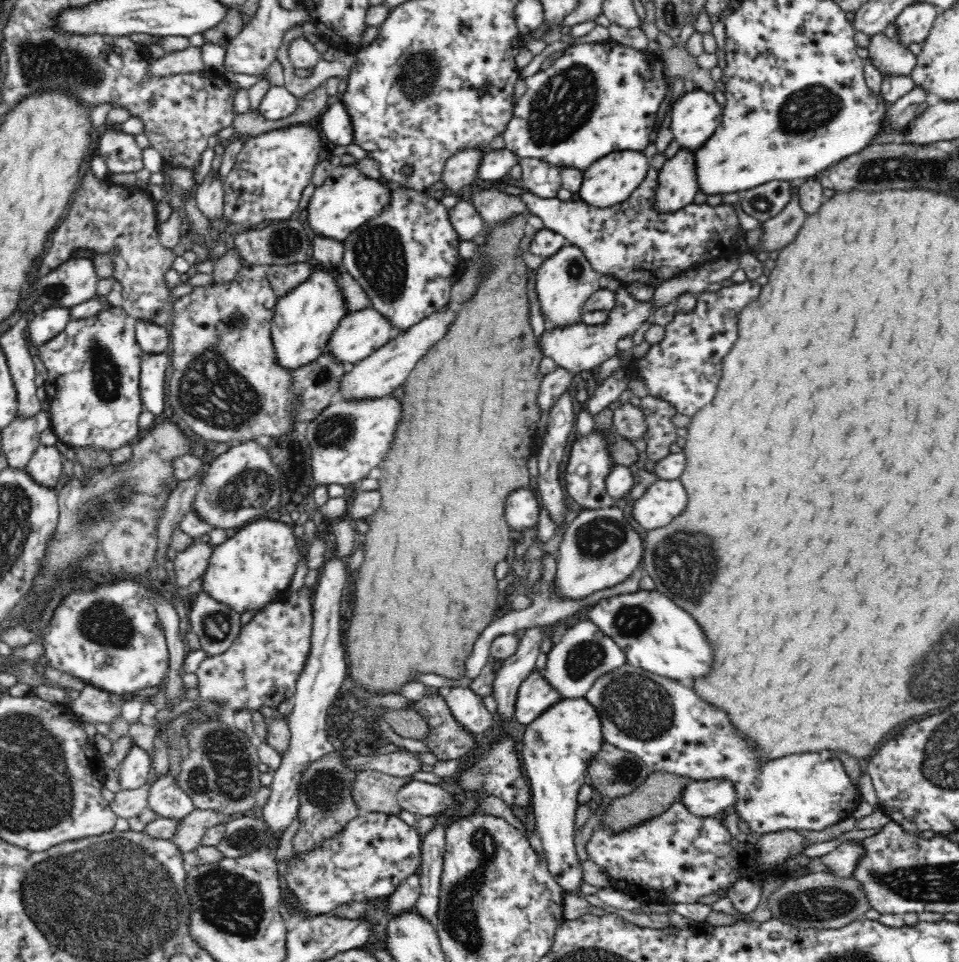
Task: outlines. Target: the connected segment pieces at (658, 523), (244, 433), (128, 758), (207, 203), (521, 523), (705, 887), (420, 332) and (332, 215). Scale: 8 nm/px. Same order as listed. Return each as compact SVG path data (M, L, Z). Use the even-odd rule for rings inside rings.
M679 478L658 479L632 503L631 518L634 518L645 531L652 531L670 524L671 519L684 512L686 504L688 504L688 495Z
M264 265L244 266L236 275L234 280L224 284L210 283L204 286L194 287L188 294L183 295L173 301L172 328L170 328L170 342L173 346L170 362L172 370L168 372L168 400L170 407L177 419L188 432L192 432L206 444L214 445L220 442L230 442L237 444L258 440L260 436L280 436L292 427L290 421L290 410L294 406L294 393L292 393L292 371L280 366L276 360L276 351L272 343L271 323L275 315L276 303L279 296L272 290L269 283L268 267Z
M133 743L121 762L118 776L120 790L137 789L139 786L145 785L152 776L150 764L152 764L152 760L146 750Z
M210 173L204 178L204 182L198 186L195 195L196 207L212 225L223 224L224 194L219 174L212 175Z
M519 488L506 498L504 516L512 532L525 533L538 529L539 514L538 498L528 488Z
M680 800L673 802L671 808L668 808L668 810L666 810L666 812L664 812L662 815L647 820L644 823L639 824L637 827L629 828L620 834L614 833L611 835L610 832L606 830L595 830L588 840L585 848L587 850L589 859L598 866L602 867L611 876L612 886L616 887L617 889L623 889L624 891L629 892L631 895L641 901L662 902L662 904L668 906L680 904L680 902L694 904L698 902L698 898L702 898L702 896L706 896L707 894L712 894L714 890L718 890L718 888L730 887L739 880L746 879L748 881L755 881L755 878L752 878L752 874L756 874L756 870L758 869L758 862L755 858L756 851L753 844L746 843L744 845L736 840L736 838L732 837L732 834L730 834L727 827L721 824L721 820L719 818L700 818L692 815L685 808L685 805L680 802Z
M448 308L448 312L442 312L442 309L440 309L436 314L432 314L430 318L422 319L408 332L395 334L376 352L347 368L342 380L340 380L340 390L336 399L363 401L366 399L381 399L383 396L390 395L393 390L405 383L405 380L414 370L416 362L426 354L426 350L430 346L434 346L446 334L446 328L450 326L450 320L454 320L454 312L450 312L450 308Z
M339 165L326 179L326 184L316 187L314 195L306 207L307 227L313 236L343 241L366 220L372 220L390 203L391 190L381 186L379 179L374 180L361 174L354 165Z

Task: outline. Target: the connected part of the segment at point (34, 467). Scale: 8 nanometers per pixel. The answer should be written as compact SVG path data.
M41 444L28 461L25 471L38 485L54 489L63 472L63 462L60 451L55 445L44 446Z

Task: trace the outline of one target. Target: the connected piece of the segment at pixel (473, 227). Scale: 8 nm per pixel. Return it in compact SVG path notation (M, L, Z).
M458 201L448 210L448 216L461 241L472 241L476 235L480 235L485 230L486 224L483 218L470 202Z

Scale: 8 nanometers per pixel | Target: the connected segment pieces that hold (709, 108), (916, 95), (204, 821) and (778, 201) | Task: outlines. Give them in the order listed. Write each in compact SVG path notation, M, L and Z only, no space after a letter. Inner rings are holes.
M700 89L684 94L673 104L671 113L673 138L680 149L694 153L720 127L723 107L712 93Z
M915 87L906 96L900 97L894 104L886 106L887 110L882 120L882 129L868 145L898 142L900 134L910 126L910 122L917 118L918 106L930 99L926 97L924 90Z
M195 809L192 814L180 820L170 839L176 843L180 854L195 851L198 846L201 846L202 838L208 828L225 823L228 819L229 817L210 810Z
M774 180L740 194L740 206L744 213L759 223L776 216L791 198L791 183Z

